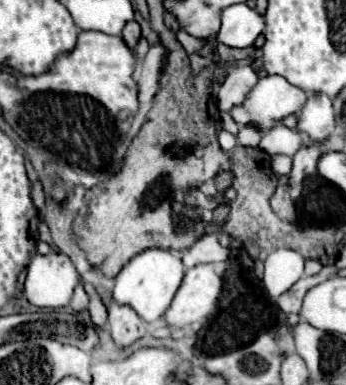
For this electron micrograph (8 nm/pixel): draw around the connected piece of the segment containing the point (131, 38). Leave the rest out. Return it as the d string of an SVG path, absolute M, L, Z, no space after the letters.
M137 21L127 23L127 25L123 27L123 33L121 33L121 37L125 39L125 43L127 43L131 49L137 45L139 35L141 35L141 29L139 29L139 23L137 23Z

